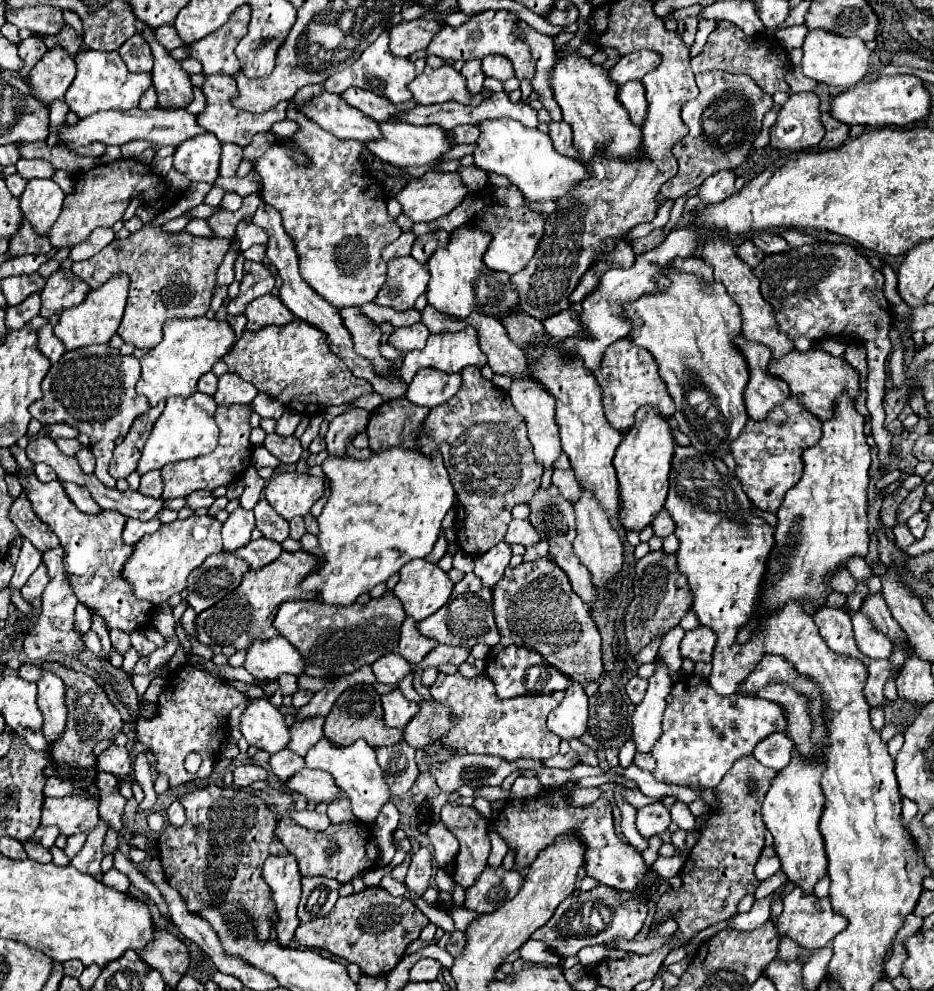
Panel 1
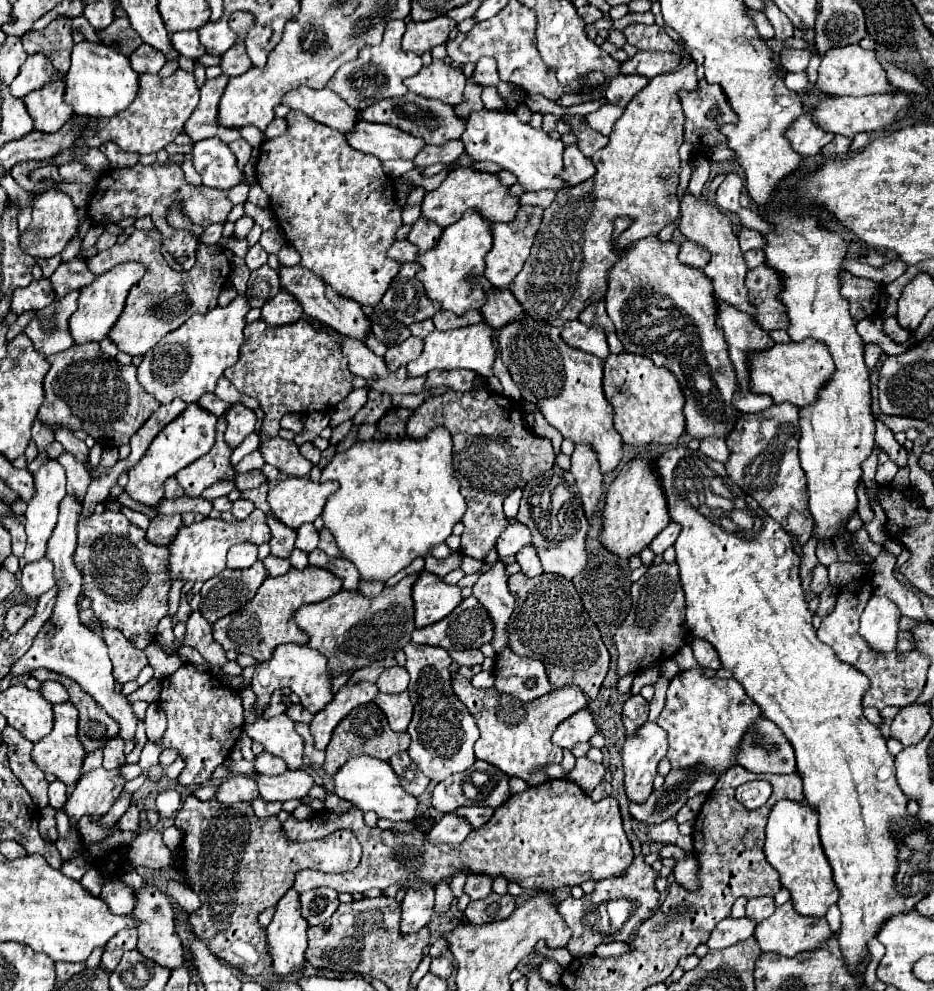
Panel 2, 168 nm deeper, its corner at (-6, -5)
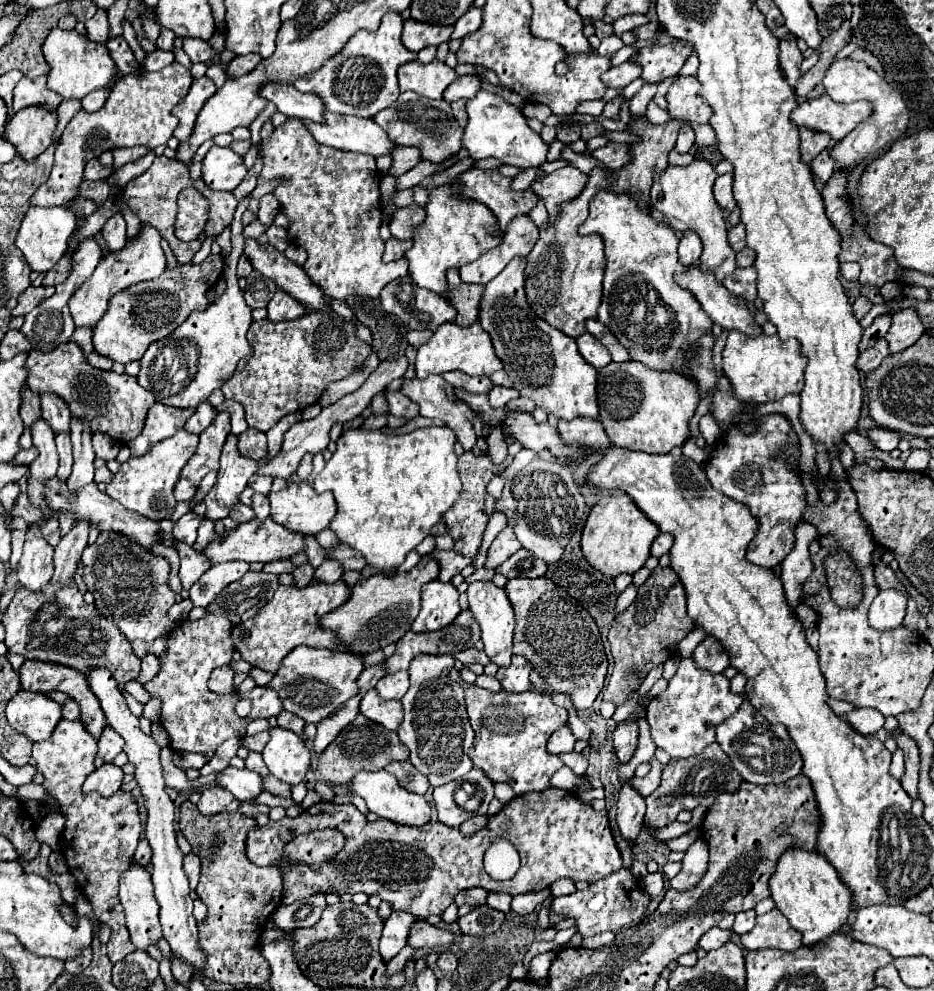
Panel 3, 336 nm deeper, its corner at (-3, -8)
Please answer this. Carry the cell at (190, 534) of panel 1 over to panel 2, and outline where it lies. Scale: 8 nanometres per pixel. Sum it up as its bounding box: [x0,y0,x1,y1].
[168,510,270,582]

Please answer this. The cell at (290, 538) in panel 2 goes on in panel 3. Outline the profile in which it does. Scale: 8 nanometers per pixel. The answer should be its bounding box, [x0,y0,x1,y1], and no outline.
[263,559,293,575]

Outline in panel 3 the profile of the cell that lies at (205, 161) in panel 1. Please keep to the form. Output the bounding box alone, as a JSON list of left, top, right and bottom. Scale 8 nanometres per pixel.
[201,145,247,191]

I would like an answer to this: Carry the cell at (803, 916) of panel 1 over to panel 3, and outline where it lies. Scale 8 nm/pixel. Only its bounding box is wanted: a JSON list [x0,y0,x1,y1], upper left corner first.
[741,909,803,951]

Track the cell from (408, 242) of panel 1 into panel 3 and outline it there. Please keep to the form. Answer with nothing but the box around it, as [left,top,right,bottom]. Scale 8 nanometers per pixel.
[383,239,411,263]

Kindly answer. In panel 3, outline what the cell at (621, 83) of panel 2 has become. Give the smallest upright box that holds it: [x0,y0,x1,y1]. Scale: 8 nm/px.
[601,63,641,91]

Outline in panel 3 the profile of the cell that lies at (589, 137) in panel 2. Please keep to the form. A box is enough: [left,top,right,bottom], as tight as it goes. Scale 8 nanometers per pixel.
[595,143,629,169]

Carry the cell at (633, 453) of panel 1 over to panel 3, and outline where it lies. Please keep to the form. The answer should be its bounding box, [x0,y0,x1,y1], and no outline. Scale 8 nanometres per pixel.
[581,493,659,577]

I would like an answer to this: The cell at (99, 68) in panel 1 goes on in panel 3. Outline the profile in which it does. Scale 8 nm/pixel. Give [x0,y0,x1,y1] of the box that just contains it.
[43,27,119,99]

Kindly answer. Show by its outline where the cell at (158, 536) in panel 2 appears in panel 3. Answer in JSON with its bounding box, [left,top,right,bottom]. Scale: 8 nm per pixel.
[173,513,201,545]

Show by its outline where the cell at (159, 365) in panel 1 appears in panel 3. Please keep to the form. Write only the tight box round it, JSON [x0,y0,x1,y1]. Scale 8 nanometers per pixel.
[137,197,253,407]

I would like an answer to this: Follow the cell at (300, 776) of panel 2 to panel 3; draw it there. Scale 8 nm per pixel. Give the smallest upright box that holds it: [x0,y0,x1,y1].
[219,767,265,801]

